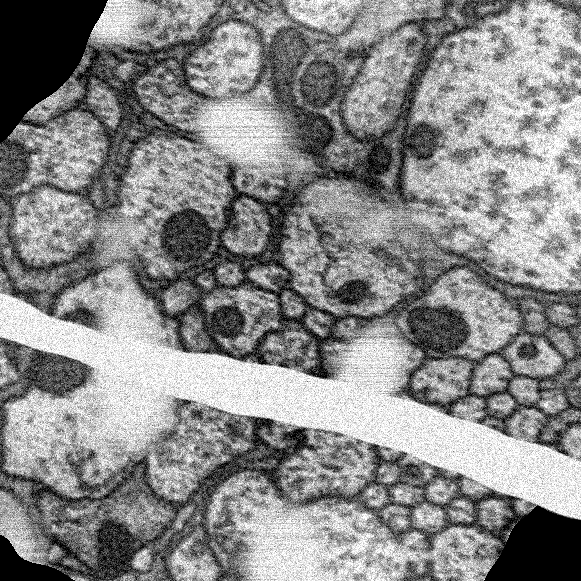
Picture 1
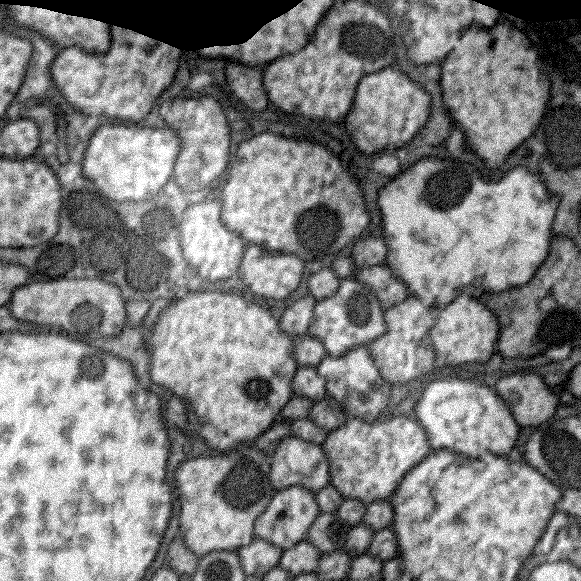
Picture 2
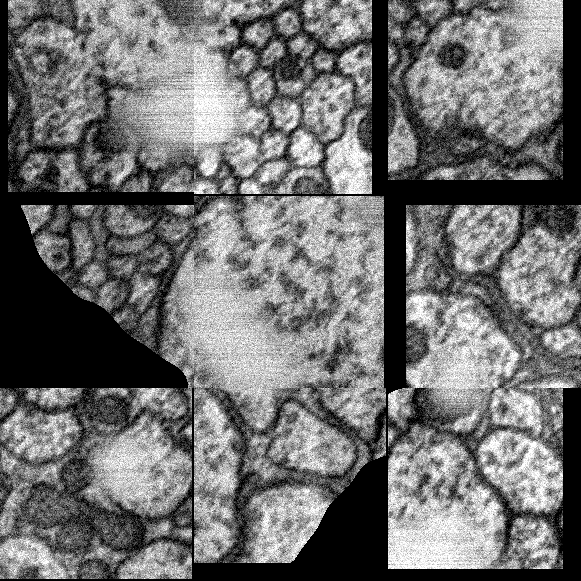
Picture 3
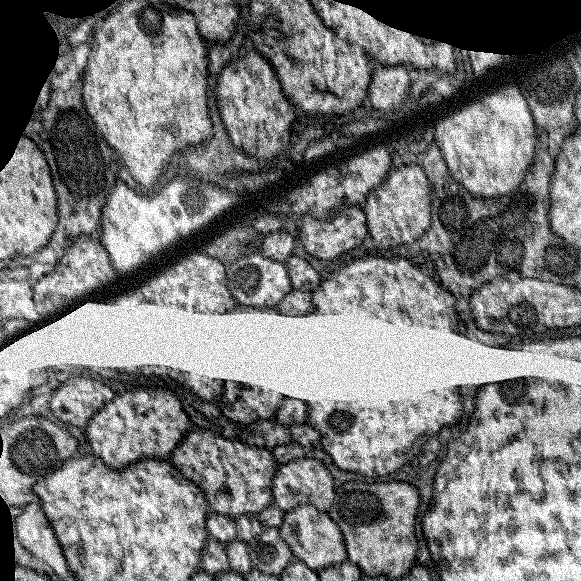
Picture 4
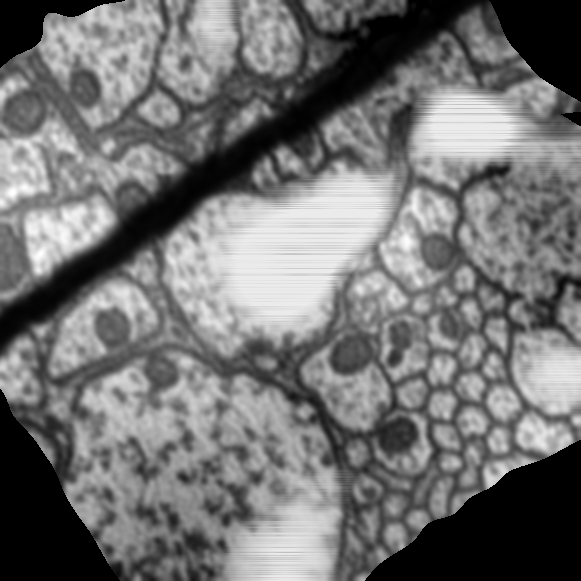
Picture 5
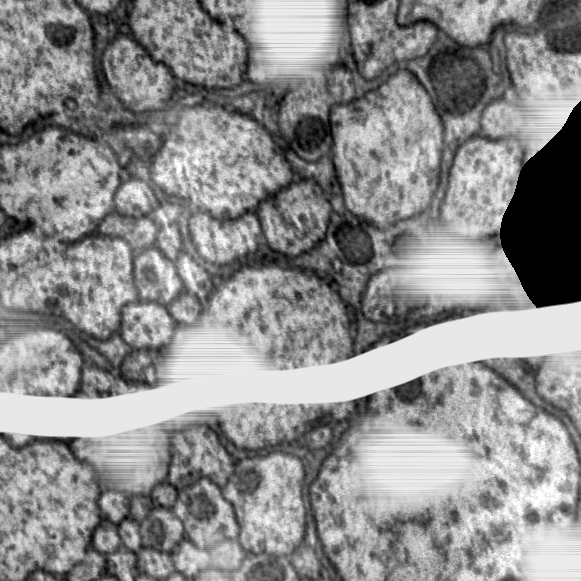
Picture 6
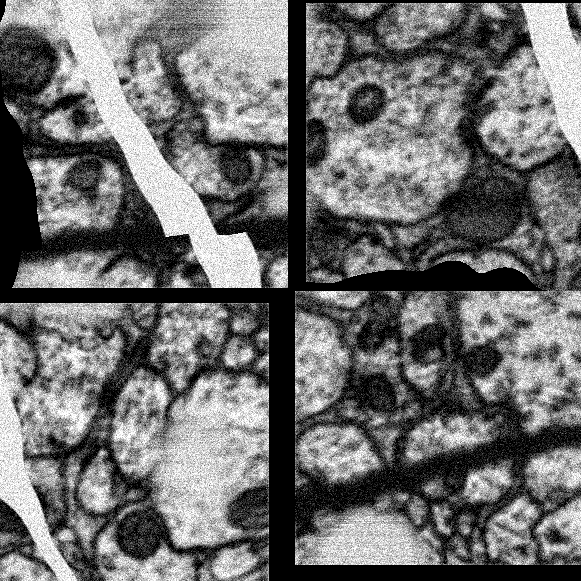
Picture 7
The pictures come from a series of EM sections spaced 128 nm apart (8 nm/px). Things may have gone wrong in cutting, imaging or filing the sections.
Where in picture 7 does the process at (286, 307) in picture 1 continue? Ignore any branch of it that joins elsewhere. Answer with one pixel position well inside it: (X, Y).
(418, 509)

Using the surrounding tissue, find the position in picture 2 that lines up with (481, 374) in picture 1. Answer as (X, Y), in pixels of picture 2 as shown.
(263, 544)

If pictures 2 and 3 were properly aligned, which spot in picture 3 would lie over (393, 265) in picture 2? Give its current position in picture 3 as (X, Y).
(142, 85)

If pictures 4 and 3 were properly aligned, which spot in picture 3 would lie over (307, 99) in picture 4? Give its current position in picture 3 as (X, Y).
(505, 281)

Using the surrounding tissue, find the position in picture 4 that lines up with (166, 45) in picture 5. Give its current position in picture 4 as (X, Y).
(338, 48)

